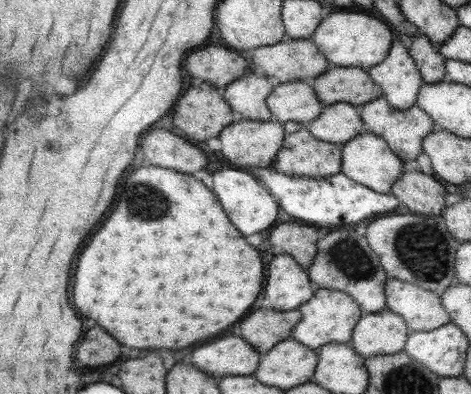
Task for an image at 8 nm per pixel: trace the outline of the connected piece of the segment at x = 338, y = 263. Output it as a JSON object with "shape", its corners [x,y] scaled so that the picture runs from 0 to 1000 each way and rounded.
{"shape":[[[709,584],[705,594],[679,599],[671,617],[673,642],[669,645],[662,675],[654,685],[658,716],[671,728],[705,734],[709,739],[732,741],[752,759],[762,777],[769,797],[815,789],[822,777],[817,769],[815,718],[824,701],[807,675],[805,655],[798,642],[781,624],[771,589],[752,594],[747,584]]]}

